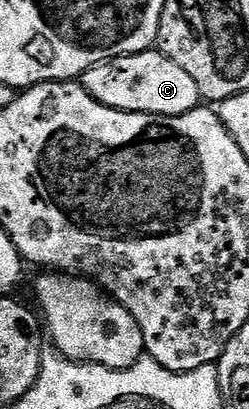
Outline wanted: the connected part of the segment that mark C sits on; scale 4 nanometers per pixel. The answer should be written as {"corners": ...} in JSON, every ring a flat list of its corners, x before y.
{"corners":[[148,51,131,53,127,57,115,57,100,65,89,67,81,78,83,90,97,103,113,107,117,111,148,113,149,115,185,115,185,111,200,108,201,98,197,83,182,67,164,53]]}

